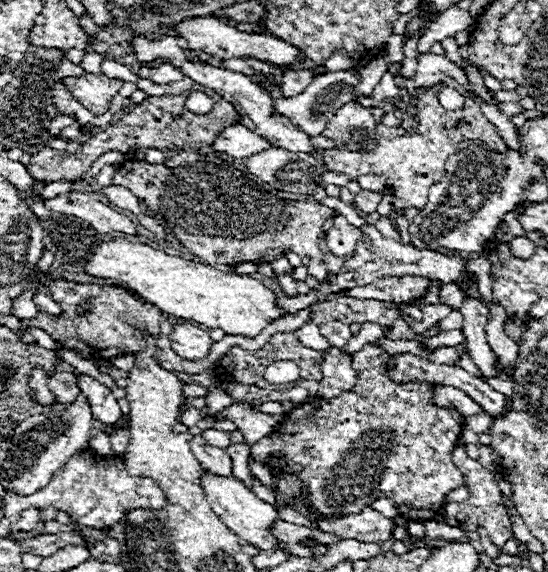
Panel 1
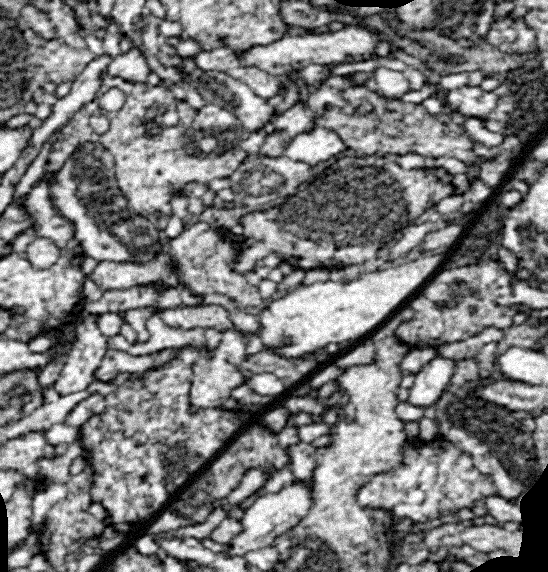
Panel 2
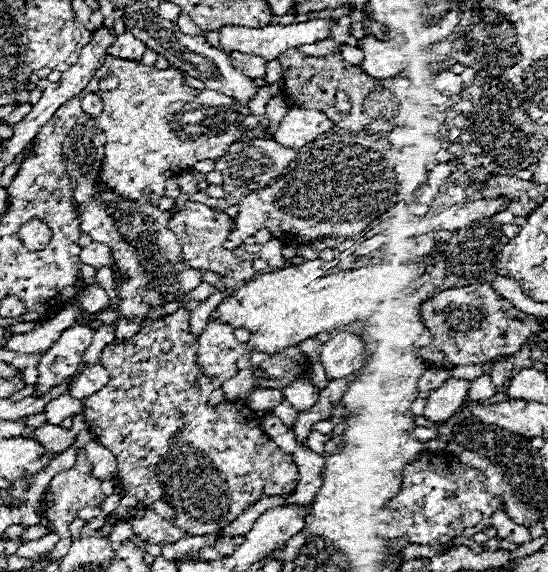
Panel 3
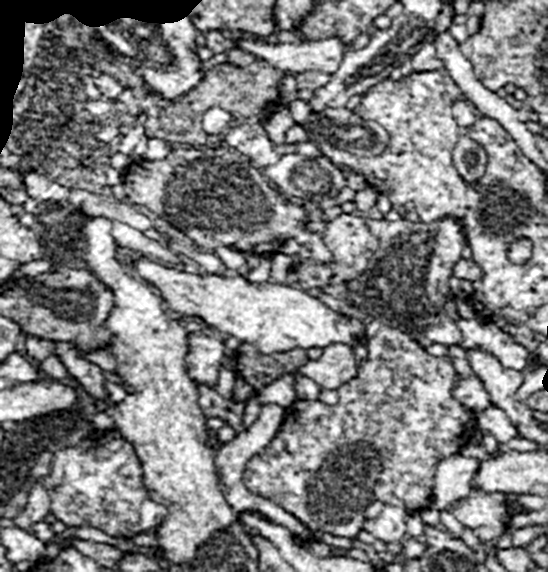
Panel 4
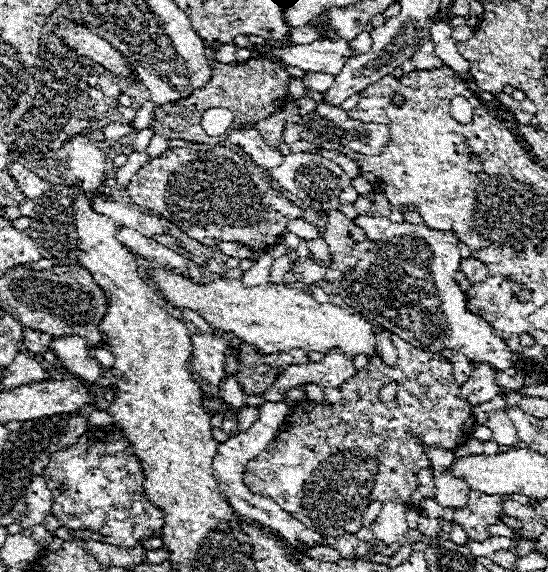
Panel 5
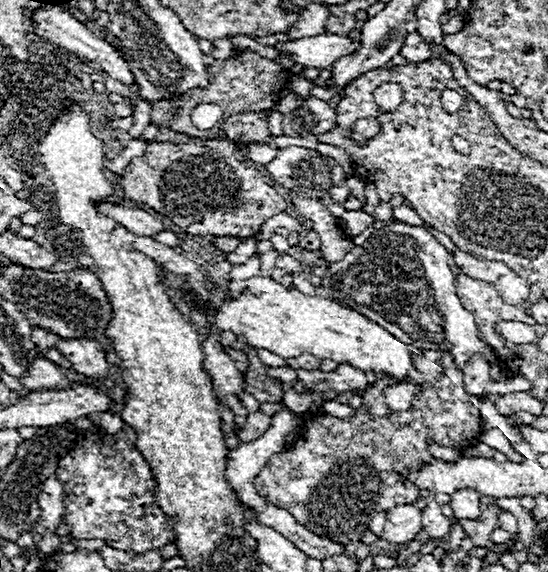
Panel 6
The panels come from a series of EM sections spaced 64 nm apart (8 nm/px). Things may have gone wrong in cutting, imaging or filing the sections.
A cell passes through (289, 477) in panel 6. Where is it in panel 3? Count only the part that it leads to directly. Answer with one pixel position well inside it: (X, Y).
(168, 425)

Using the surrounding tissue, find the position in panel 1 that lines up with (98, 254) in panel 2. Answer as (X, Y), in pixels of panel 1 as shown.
(466, 248)

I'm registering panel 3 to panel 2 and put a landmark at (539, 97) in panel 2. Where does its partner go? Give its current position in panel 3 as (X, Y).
(506, 98)

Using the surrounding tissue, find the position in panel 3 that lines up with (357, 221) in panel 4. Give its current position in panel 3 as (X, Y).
(198, 206)

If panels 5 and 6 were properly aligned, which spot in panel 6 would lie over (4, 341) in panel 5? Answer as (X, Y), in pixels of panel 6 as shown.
(14, 347)

